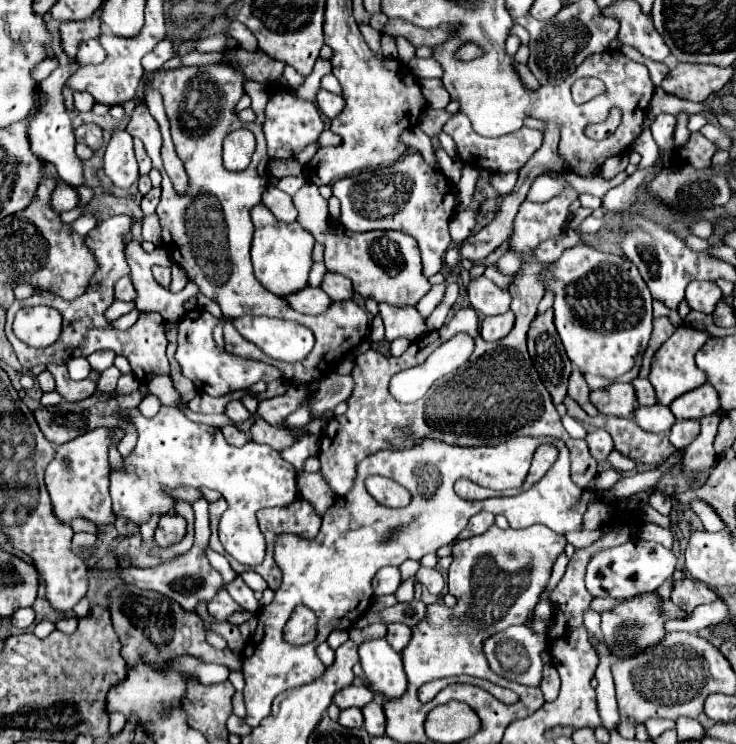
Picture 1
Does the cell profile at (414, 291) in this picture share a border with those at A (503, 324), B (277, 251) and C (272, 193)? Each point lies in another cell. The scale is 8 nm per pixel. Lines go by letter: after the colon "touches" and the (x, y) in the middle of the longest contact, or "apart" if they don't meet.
A: apart
B: touches (306, 230)
C: touches (295, 207)

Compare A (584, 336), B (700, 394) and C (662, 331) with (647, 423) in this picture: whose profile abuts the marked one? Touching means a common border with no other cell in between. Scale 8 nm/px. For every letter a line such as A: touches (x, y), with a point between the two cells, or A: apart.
A: apart
B: touches (672, 413)
C: apart

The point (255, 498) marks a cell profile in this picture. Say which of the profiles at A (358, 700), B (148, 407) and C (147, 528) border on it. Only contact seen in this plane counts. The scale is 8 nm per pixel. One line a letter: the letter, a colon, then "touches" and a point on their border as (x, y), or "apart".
A: apart
B: touches (148, 417)
C: touches (149, 516)

